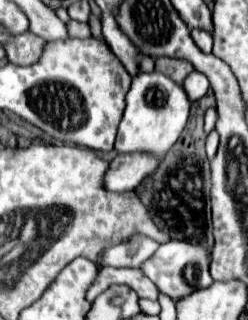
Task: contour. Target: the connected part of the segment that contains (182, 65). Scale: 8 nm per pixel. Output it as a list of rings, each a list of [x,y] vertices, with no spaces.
[[[158,58],[156,60],[156,72],[172,78],[176,84],[182,84],[184,78],[192,72],[192,64],[186,60],[176,60],[176,58]]]

